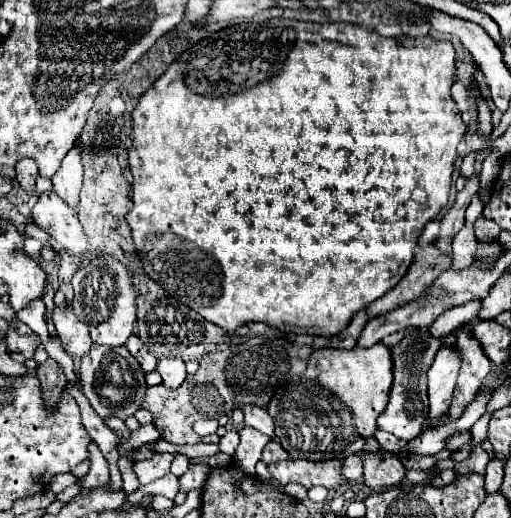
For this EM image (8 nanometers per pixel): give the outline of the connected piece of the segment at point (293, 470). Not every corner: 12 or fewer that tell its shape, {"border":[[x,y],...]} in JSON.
{"border":[[281,460],[267,464],[283,486],[339,488],[343,460]]}

